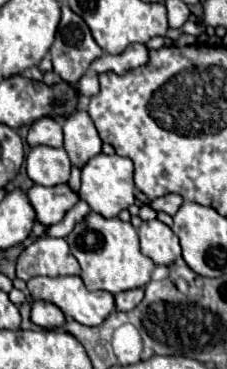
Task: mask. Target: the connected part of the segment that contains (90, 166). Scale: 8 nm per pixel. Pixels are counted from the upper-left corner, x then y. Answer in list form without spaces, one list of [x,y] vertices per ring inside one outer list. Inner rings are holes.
[[[99,153],[81,169],[81,189],[79,197],[89,203],[91,211],[103,217],[117,217],[123,209],[135,202],[134,166],[131,159],[121,155],[105,155]]]

